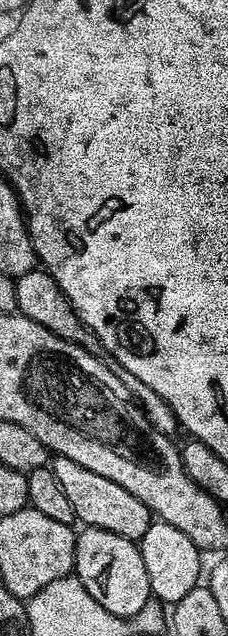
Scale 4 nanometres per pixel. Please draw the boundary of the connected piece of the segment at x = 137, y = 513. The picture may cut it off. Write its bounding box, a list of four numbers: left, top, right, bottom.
[49,455,152,541]

